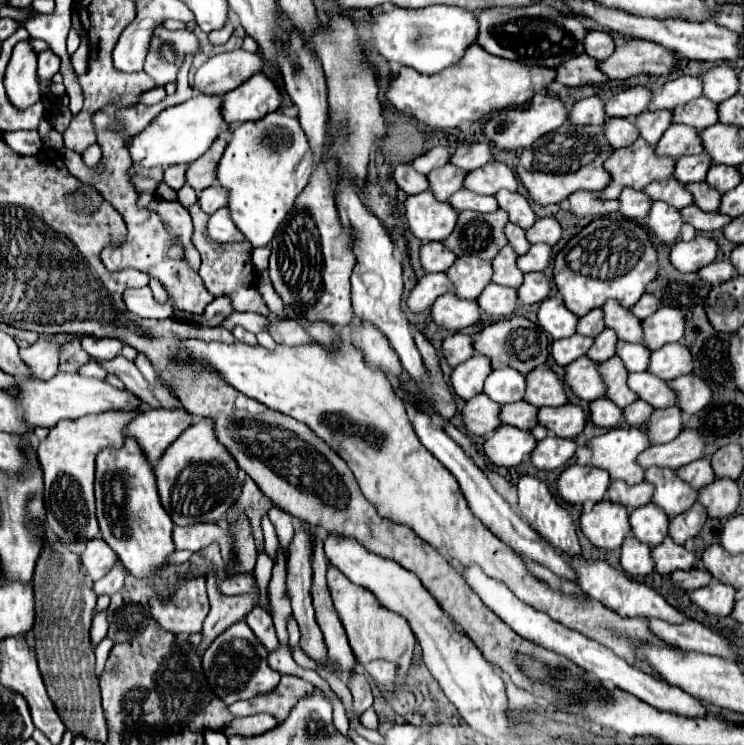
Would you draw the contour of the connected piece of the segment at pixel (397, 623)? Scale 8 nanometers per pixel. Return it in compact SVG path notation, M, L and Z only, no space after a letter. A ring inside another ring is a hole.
M328 564L328 586L330 586L334 606L338 610L340 622L348 634L348 640L350 640L350 646L354 650L358 664L364 666L366 674L372 680L376 680L378 686L386 688L388 692L394 692L396 690L396 684L394 684L396 674L406 676L406 672L412 664L414 650L416 650L416 640L414 640L414 634L412 634L406 618L384 608L368 588L352 584L332 564Z

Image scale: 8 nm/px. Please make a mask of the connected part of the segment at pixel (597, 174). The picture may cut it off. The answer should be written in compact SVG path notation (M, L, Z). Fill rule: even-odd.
M564 124L554 130L554 134L546 134L546 138L534 142L530 150L522 150L518 156L516 174L536 204L558 204L576 190L604 190L610 176L602 168L602 162L610 156L610 150L612 148L606 146L606 138L602 138L602 126Z

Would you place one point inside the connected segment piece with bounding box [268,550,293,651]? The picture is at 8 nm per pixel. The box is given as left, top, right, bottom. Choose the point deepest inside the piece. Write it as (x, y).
(279, 601)

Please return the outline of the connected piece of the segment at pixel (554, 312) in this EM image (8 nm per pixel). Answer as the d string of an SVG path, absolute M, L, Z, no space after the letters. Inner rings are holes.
M552 296L552 298L546 298L538 308L538 324L554 340L560 340L560 338L570 338L572 334L576 334L578 316L574 316L564 306L560 296Z

